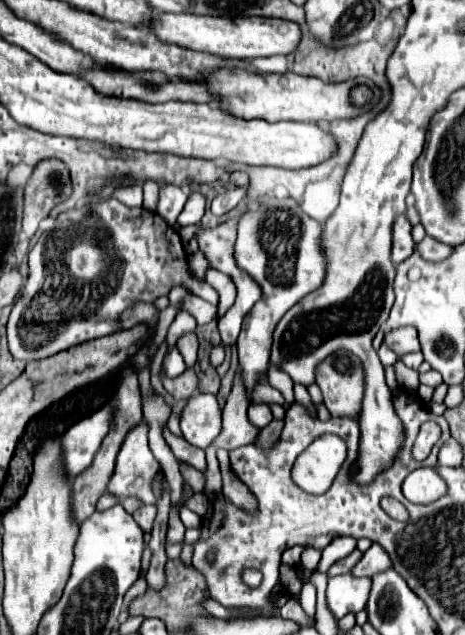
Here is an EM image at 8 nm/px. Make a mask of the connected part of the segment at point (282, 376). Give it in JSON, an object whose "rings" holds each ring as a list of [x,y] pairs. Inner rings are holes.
{"rings":[[[271,366],[267,380],[269,380],[269,384],[273,388],[277,388],[285,396],[285,402],[287,404],[293,402],[293,380],[285,372],[281,372],[277,366]]]}

